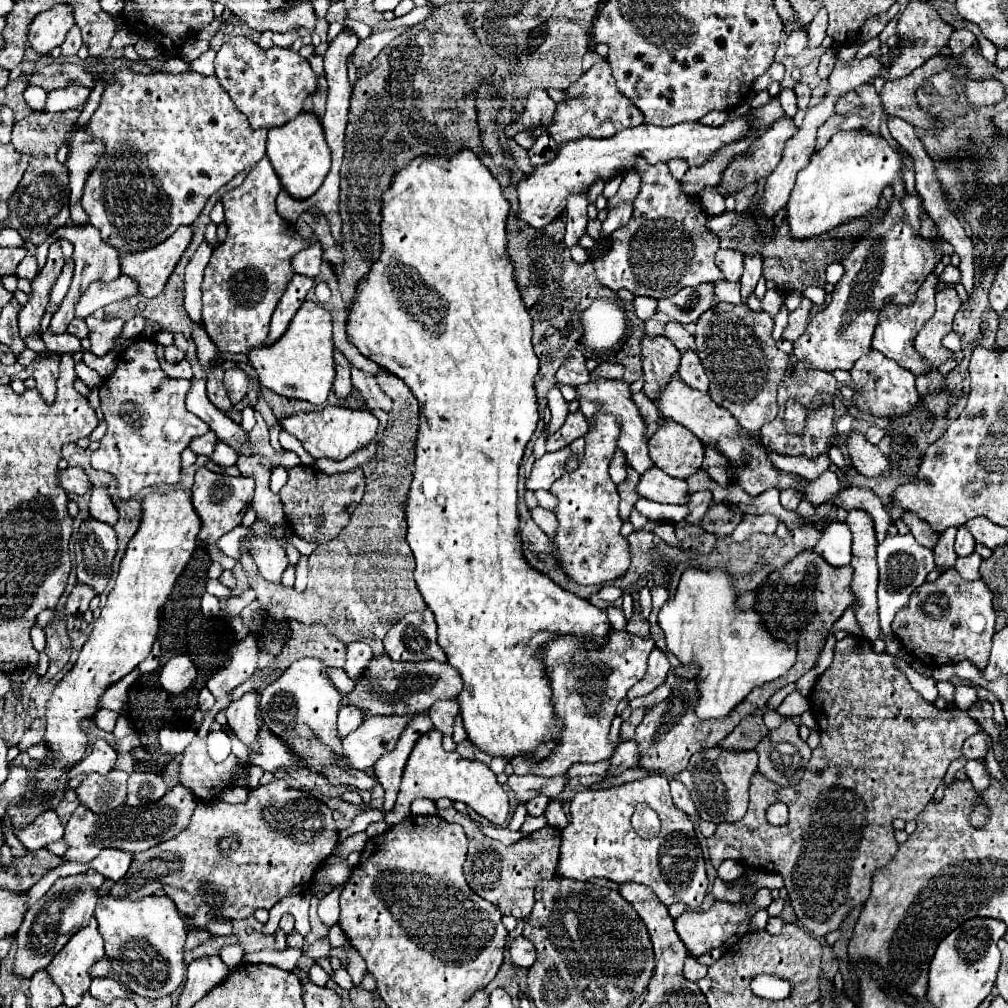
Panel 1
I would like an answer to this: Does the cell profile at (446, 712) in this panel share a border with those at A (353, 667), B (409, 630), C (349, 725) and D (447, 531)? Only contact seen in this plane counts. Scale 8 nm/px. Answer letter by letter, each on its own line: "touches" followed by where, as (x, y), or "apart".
A: apart
B: apart
C: apart
D: touches (459, 706)

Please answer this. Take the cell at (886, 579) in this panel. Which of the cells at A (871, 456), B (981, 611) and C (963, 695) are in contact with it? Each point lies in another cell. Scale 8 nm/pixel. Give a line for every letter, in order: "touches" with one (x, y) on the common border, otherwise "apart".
A: apart
B: touches (901, 609)
C: apart

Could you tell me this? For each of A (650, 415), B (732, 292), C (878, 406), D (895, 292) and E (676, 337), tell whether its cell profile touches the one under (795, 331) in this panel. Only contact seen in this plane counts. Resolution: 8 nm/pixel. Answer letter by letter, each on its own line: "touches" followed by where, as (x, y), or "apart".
A: apart
B: apart
C: apart
D: touches (804, 330)
E: apart

